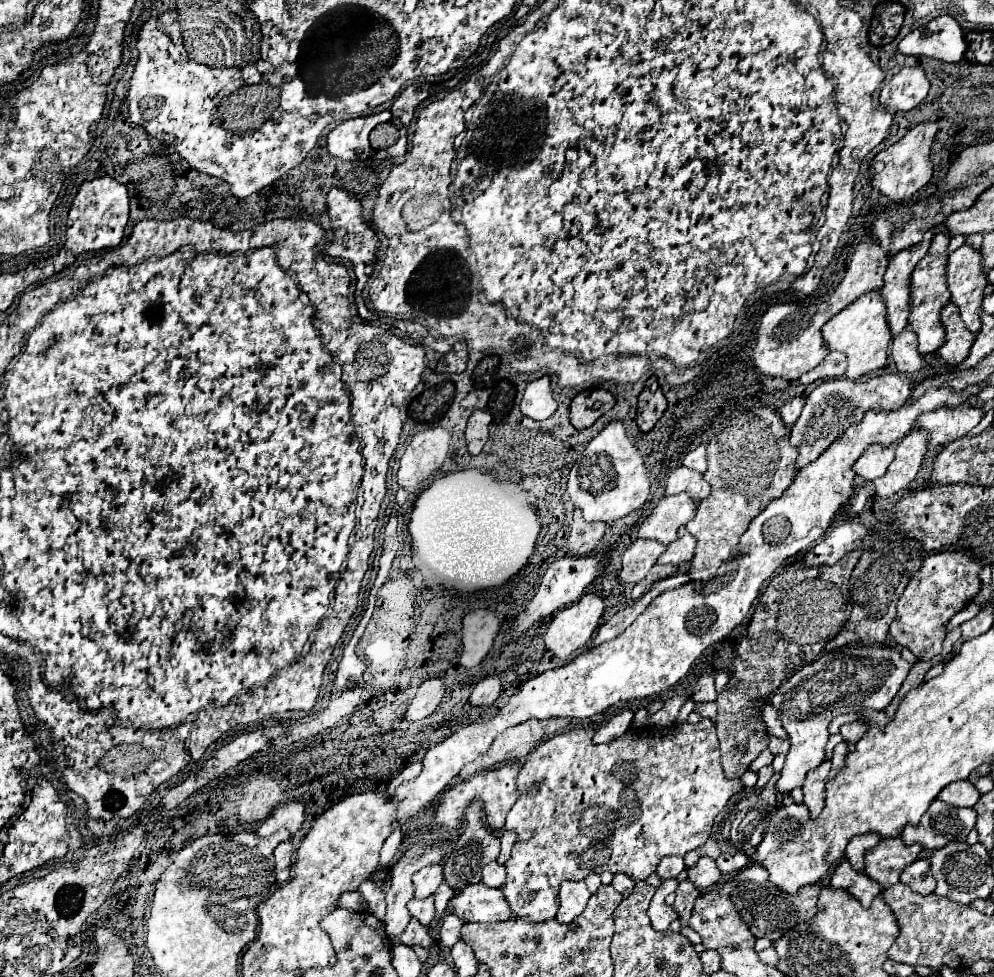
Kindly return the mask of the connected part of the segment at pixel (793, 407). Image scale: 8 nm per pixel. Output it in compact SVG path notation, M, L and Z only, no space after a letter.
M794 398L794 400L790 400L788 404L784 404L784 406L780 408L780 418L782 418L782 422L784 422L786 426L792 426L792 424L796 422L796 418L800 416L802 406L804 406L804 398Z

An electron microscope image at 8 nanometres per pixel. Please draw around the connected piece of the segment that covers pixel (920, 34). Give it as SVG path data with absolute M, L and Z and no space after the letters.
M938 16L932 22L928 22L926 26L916 28L908 36L904 36L898 48L902 54L910 54L910 56L930 56L930 58L944 60L944 62L960 62L968 50L968 44L964 40L962 28L958 26L958 22L952 16Z

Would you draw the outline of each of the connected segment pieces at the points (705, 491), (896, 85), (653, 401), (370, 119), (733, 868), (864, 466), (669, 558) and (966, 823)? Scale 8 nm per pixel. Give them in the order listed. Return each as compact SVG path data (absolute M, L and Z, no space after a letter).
M682 466L668 476L668 484L666 484L666 494L668 496L680 494L680 492L692 494L692 498L702 500L710 494L710 484L704 480L704 476L700 472Z
M920 66L902 68L890 82L884 84L880 92L880 104L888 110L908 112L928 96L928 90L930 82Z
M652 376L646 382L646 386L638 398L638 420L636 422L642 432L650 432L656 426L656 422L662 418L662 414L666 410L666 404L668 402L664 398L664 392L658 386L656 378Z
M384 110L372 116L352 118L338 124L328 134L328 152L340 160L362 160L372 156L374 150L368 142L368 136L374 130L374 126L390 120L392 120L392 114Z
M736 852L736 854L720 854L718 860L716 860L720 872L724 876L730 876L730 874L736 874L740 872L746 864L748 864L748 856L744 852Z
M872 444L864 454L854 462L854 472L864 480L876 480L886 474L890 462L894 460L894 446Z
M686 532L684 536L680 536L676 542L672 542L668 546L668 550L660 556L660 564L682 566L682 564L686 564L686 562L692 560L694 548L696 548L696 538Z
M942 800L932 802L918 826L904 828L904 842L922 844L924 850L938 850L948 842L966 840L976 824L976 812L972 808L950 806Z

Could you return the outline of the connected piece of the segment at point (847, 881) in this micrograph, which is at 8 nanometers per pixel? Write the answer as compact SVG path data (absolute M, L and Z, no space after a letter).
M842 862L830 880L832 888L842 888L846 892L850 892L854 898L858 898L864 906L870 906L872 900L882 892L880 884L876 884L874 880L870 880L866 874L860 874L856 870L852 870L852 866L848 862Z

